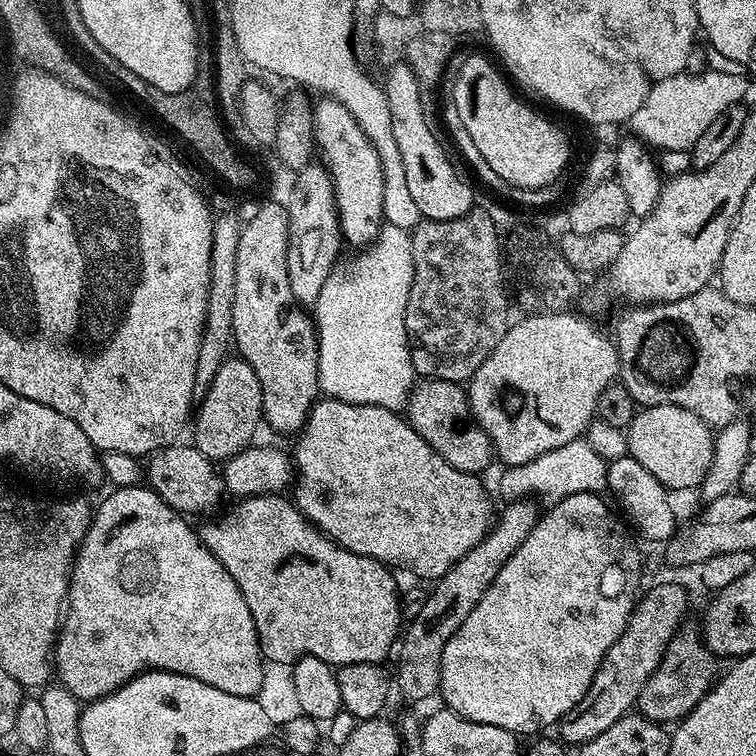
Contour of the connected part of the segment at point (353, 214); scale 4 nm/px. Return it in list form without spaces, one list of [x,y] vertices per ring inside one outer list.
[[[331,98],[315,101],[312,110],[312,134],[316,137],[319,159],[332,179],[336,209],[340,215],[340,234],[345,241],[364,246],[376,239],[384,224],[382,206],[382,162],[378,150],[362,130],[360,123],[342,106],[342,102]]]

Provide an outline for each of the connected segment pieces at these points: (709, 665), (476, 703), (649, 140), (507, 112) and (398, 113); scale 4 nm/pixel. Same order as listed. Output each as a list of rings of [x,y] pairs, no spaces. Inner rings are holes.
[[[681,627],[674,638],[670,638],[670,646],[666,646],[666,654],[662,654],[662,662],[658,662],[658,670],[654,670],[646,686],[642,686],[638,701],[639,715],[661,726],[675,725],[689,716],[718,679],[717,656],[704,644],[701,633],[688,627]]]
[[[583,492],[582,494],[570,494],[566,498],[555,501],[549,507],[552,509],[549,512],[545,511],[537,520],[534,530],[530,530],[526,542],[522,542],[522,546],[518,546],[518,550],[514,550],[510,562],[506,562],[506,566],[502,566],[502,570],[498,570],[498,578],[494,578],[494,582],[490,582],[490,586],[482,594],[478,606],[474,606],[474,610],[470,610],[470,618],[466,618],[466,622],[462,622],[462,626],[458,626],[458,630],[452,635],[450,642],[446,642],[446,646],[442,650],[438,696],[439,699],[442,698],[448,703],[445,704],[447,711],[457,712],[466,720],[482,722],[486,726],[502,726],[502,730],[510,730],[517,734],[523,734],[523,732],[540,734],[543,733],[540,732],[543,728],[548,728],[551,724],[552,727],[559,725],[568,713],[576,709],[578,702],[582,702],[586,690],[590,690],[590,682],[594,678],[598,666],[602,666],[602,658],[606,658],[606,650],[610,650],[610,646],[614,646],[614,642],[618,642],[622,630],[626,630],[628,619],[632,617],[632,609],[636,607],[638,593],[641,591],[641,589],[639,590],[640,548],[632,541],[633,533],[630,531],[629,525],[619,515],[616,517],[612,513],[613,505],[611,503],[608,505],[603,500],[604,498],[603,495],[595,492]]]
[[[710,68],[699,72],[683,72],[678,75],[671,75],[651,86],[650,93],[642,102],[628,121],[629,127],[639,139],[643,140],[649,147],[658,147],[659,151],[685,152],[689,151],[699,135],[710,126],[714,119],[718,118],[731,105],[741,103],[748,92],[751,81],[739,71],[724,72],[722,70],[710,70]]]
[[[468,56],[461,62],[460,69],[456,72],[456,81],[452,84],[450,102],[458,110],[462,126],[466,126],[470,139],[474,141],[474,146],[480,151],[482,158],[486,158],[490,170],[494,170],[494,174],[498,174],[498,178],[505,180],[509,186],[541,188],[557,183],[568,164],[568,140],[564,137],[563,130],[558,125],[551,124],[546,117],[539,116],[530,105],[523,104],[512,93],[513,85],[506,79],[505,73],[493,64],[484,56]]]
[[[408,63],[392,64],[388,77],[382,80],[386,102],[390,102],[390,123],[394,125],[394,139],[402,153],[402,166],[406,170],[406,186],[421,217],[426,220],[460,220],[473,211],[472,188],[456,173],[450,157],[444,153],[421,97],[420,82]]]

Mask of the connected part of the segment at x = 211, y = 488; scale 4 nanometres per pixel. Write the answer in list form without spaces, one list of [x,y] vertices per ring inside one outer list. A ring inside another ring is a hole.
[[[177,442],[171,448],[163,448],[147,457],[146,480],[175,512],[208,512],[226,492],[221,473],[212,468],[215,468],[213,461],[207,460],[191,443]]]

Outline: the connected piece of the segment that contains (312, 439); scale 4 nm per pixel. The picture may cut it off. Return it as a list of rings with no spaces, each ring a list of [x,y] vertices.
[[[317,399],[308,412],[308,421],[300,429],[296,440],[296,456],[294,452],[294,503],[307,520],[315,528],[319,528],[324,535],[329,536],[335,544],[341,544],[346,550],[350,550],[359,556],[374,558],[379,564],[387,564],[393,569],[412,571],[421,581],[435,582],[441,576],[446,575],[454,562],[461,560],[482,538],[488,535],[494,523],[494,511],[492,512],[492,500],[484,489],[479,475],[462,470],[454,470],[450,462],[446,462],[438,455],[425,440],[413,430],[412,425],[399,411],[382,406],[370,406],[369,404],[350,404],[341,400]]]

